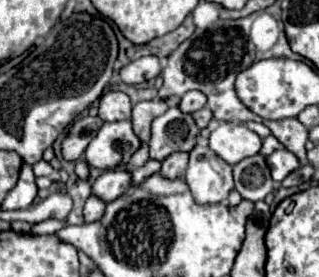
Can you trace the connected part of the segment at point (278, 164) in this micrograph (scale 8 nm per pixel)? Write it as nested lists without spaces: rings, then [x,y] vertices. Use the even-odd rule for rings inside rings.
[[[286,149],[274,151],[272,155],[266,157],[266,161],[268,161],[268,167],[270,167],[270,171],[272,171],[272,179],[278,181],[278,183],[280,183],[286,175],[290,175],[294,169],[300,167],[298,157],[296,157],[294,153],[286,151]]]

